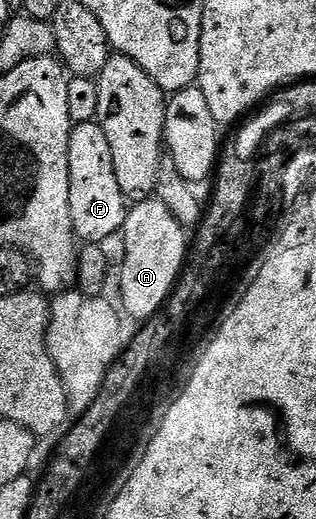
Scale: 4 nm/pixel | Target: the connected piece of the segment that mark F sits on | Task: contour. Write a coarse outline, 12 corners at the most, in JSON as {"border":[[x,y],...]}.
{"border":[[78,123],[67,145],[74,236],[104,244],[125,225],[107,137]]}

